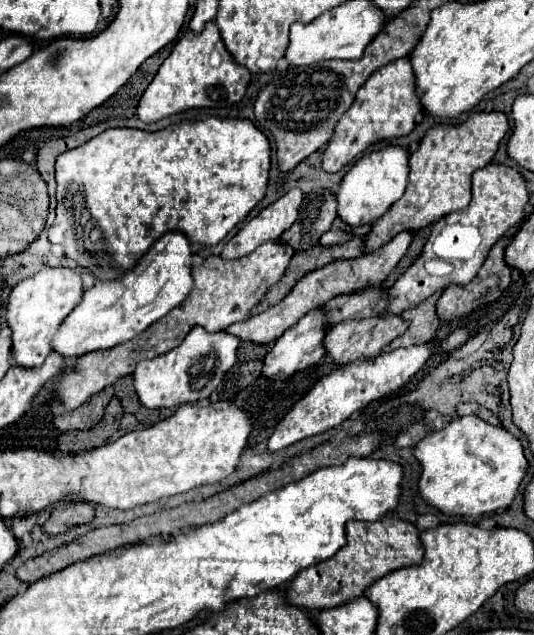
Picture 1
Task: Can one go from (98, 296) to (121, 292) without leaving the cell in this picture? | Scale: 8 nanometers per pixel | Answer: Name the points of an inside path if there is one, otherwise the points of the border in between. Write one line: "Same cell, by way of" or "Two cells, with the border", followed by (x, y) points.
Same cell, by way of (110, 291)

